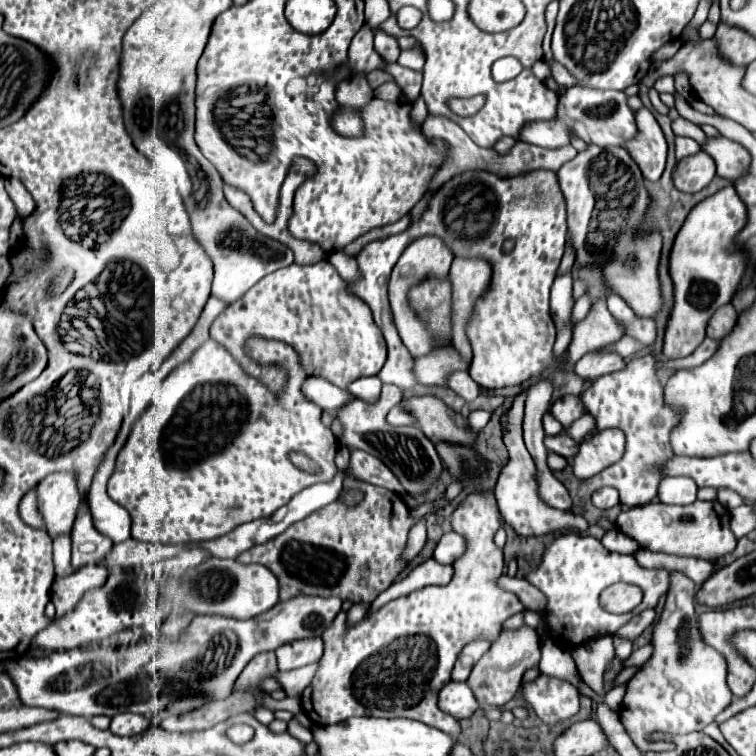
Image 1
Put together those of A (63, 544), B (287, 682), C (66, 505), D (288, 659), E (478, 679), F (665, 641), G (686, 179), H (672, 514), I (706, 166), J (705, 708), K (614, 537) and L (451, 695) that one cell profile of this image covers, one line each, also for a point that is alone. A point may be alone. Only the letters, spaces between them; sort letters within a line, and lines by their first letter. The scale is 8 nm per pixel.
A
B
C
D
E
F J
G I
H
K
L

